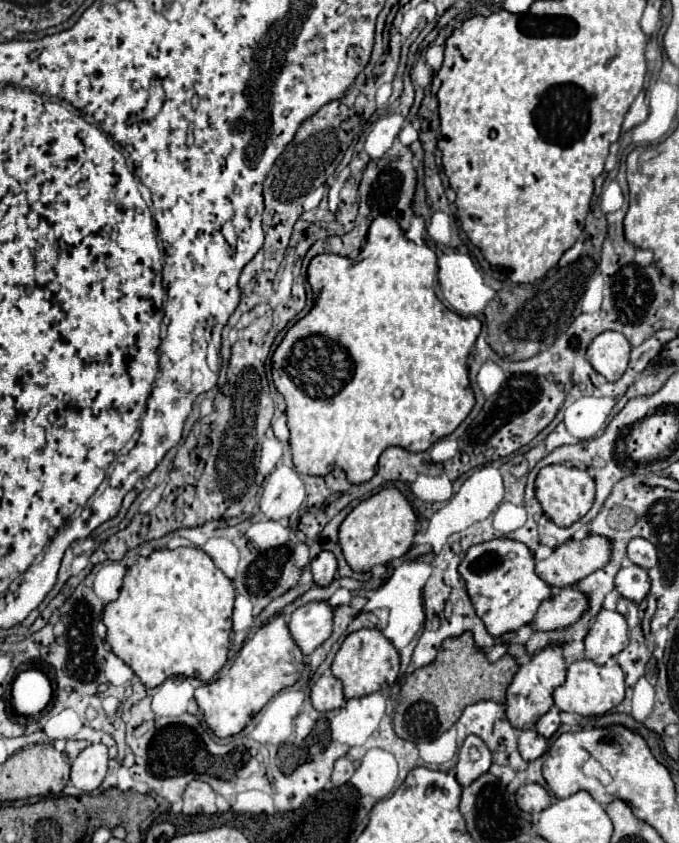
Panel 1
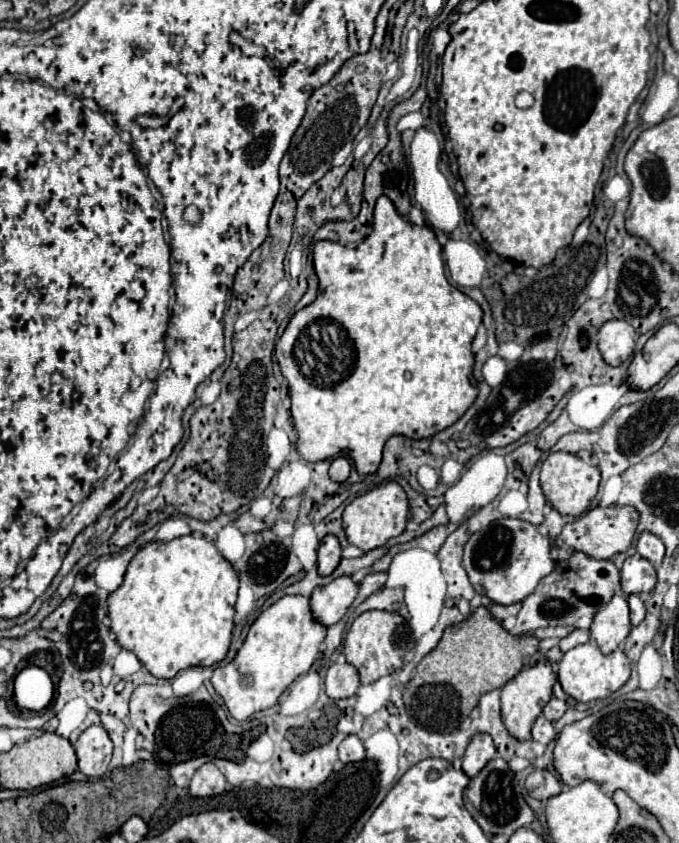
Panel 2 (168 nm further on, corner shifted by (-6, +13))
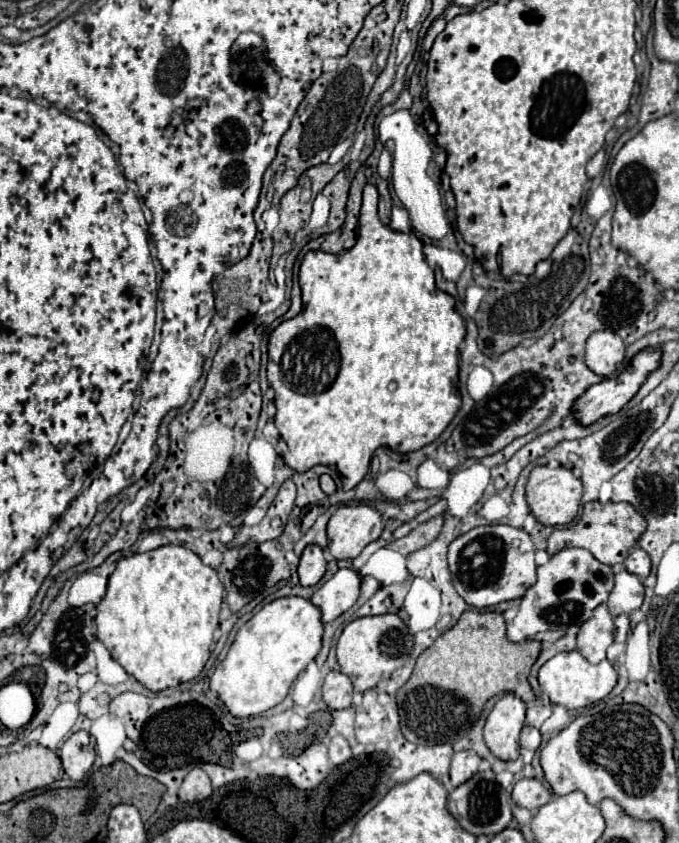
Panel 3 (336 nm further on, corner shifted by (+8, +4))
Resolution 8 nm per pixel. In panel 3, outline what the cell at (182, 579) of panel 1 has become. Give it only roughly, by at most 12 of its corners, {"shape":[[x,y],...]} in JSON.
{"shape":[[189,548],[117,562],[97,640],[159,692],[201,674],[223,584]]}

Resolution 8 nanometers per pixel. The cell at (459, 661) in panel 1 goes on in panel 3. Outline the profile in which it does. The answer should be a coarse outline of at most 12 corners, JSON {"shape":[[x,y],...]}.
{"shape":[[467,610],[399,688],[403,736],[455,742],[483,704],[537,696],[541,642]]}

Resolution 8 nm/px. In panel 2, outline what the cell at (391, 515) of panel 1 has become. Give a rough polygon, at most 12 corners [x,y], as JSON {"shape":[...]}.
{"shape":[[391,481],[353,499],[343,529],[361,551],[405,531],[407,495]]}

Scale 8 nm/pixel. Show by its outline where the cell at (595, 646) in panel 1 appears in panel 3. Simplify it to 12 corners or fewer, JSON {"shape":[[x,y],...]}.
{"shape":[[607,604],[581,624],[577,650],[591,664],[605,660],[613,644]]}

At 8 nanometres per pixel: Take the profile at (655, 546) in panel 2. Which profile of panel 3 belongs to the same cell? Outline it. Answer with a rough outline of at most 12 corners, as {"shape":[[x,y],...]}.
{"shape":[[641,548],[625,558],[625,568],[645,580],[651,572],[651,558]]}

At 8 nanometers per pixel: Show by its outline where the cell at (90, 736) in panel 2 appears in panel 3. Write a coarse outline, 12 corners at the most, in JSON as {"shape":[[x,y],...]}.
{"shape":[[87,732],[71,734],[59,750],[65,774],[81,782],[95,762]]}

